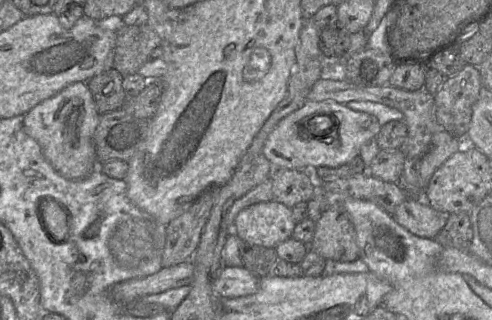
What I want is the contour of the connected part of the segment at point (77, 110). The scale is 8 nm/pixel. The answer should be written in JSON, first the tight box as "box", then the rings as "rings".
{"box":[23,82,100,180],"rings":[[[75,82],[23,115],[23,125],[25,132],[37,141],[57,173],[68,180],[80,180],[98,167],[94,133],[100,117],[87,83]]]}

